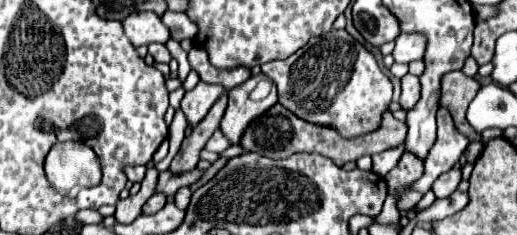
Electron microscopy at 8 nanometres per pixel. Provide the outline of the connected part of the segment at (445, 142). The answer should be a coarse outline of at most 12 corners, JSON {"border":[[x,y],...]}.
{"border":[[449,110],[437,112],[437,138],[427,156],[429,190],[459,162],[469,138]]}

